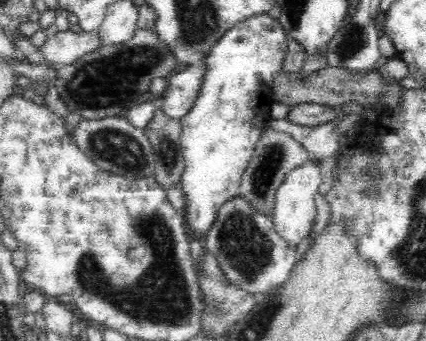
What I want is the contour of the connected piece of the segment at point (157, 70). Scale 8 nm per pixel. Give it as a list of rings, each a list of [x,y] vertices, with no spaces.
[[[137,28],[130,39],[103,45],[72,65],[65,66],[58,71],[53,83],[70,112],[78,112],[84,120],[99,120],[120,115],[120,111],[132,106],[132,99],[149,91],[153,79],[168,78],[182,68],[173,47],[165,43],[156,29]]]

